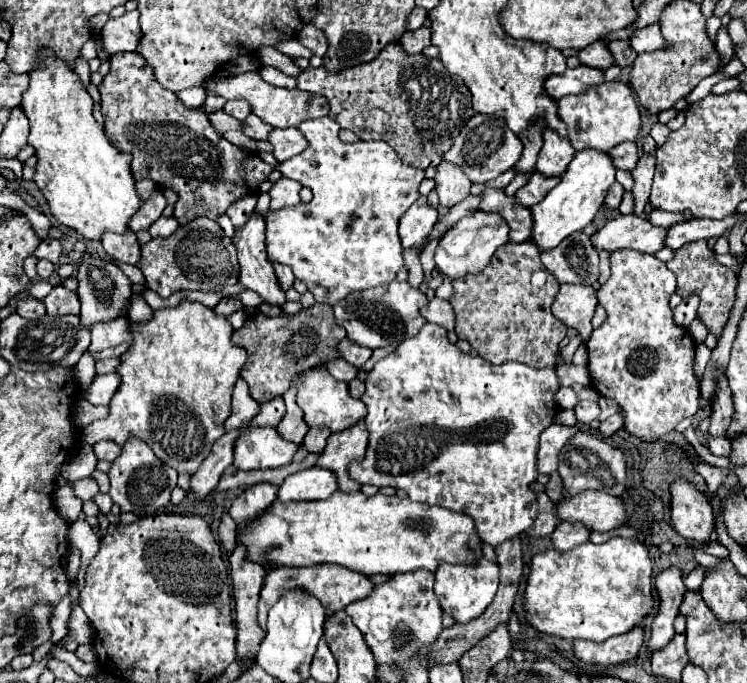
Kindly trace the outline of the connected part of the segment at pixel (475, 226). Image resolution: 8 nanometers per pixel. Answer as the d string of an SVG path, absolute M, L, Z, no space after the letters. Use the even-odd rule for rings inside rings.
M475 211L465 219L457 221L439 239L439 245L435 251L435 263L449 279L459 279L461 275L467 275L471 271L481 271L491 261L497 247L505 245L507 241L509 241L509 225L505 219L501 219L501 215Z

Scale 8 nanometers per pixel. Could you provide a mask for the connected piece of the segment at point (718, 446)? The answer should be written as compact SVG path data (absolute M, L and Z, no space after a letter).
M709 437L707 439L707 447L713 455L719 455L719 457L727 457L731 453L731 447L729 447L729 441L725 437Z

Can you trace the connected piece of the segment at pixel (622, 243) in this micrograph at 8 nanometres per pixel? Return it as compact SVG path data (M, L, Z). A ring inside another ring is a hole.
M619 215L605 223L603 229L599 229L595 235L591 235L595 249L605 249L609 253L617 249L635 249L641 253L657 253L665 247L663 239L667 235L667 229L655 227L643 217L637 215Z

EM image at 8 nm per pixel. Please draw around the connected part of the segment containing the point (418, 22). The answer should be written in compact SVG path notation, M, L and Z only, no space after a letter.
M415 7L415 11L409 13L409 19L407 19L407 29L417 29L425 23L427 19L427 11L421 9L421 7Z

